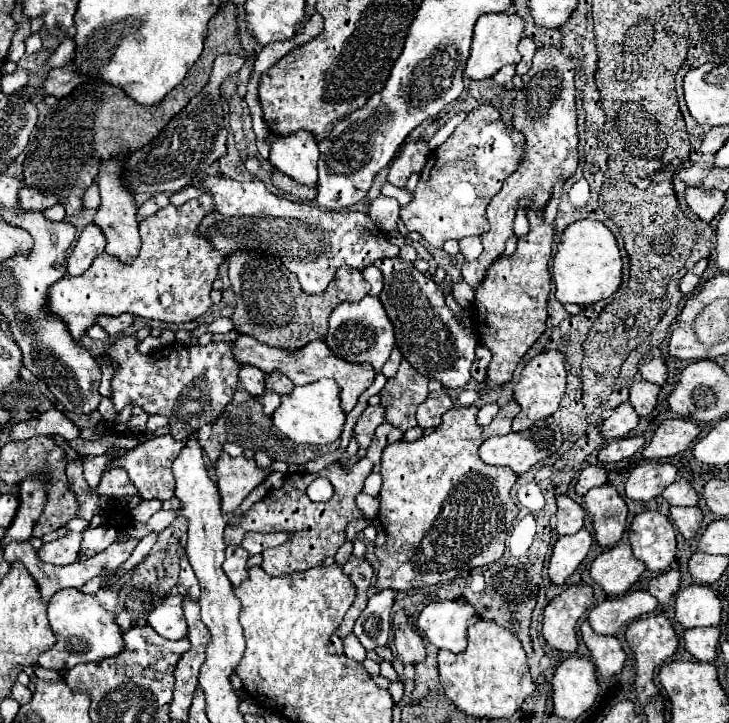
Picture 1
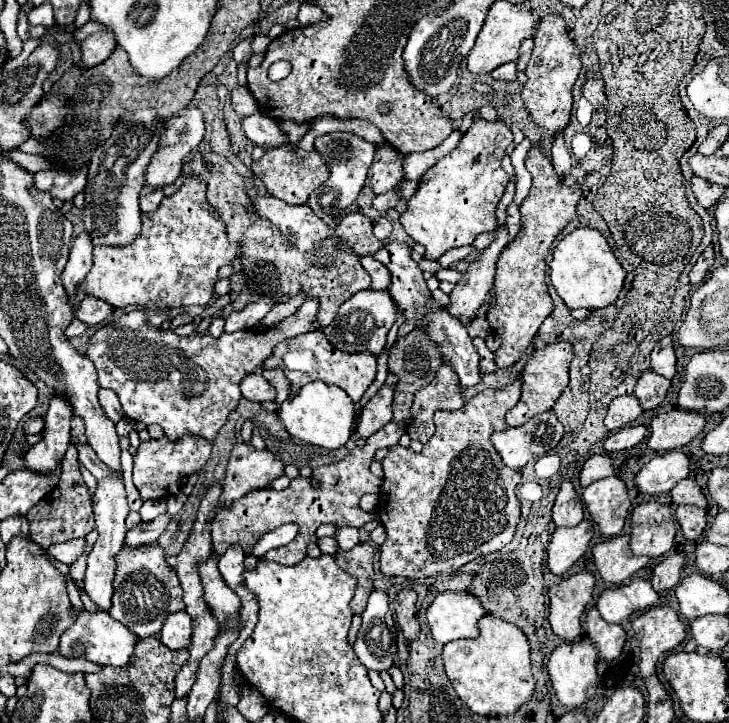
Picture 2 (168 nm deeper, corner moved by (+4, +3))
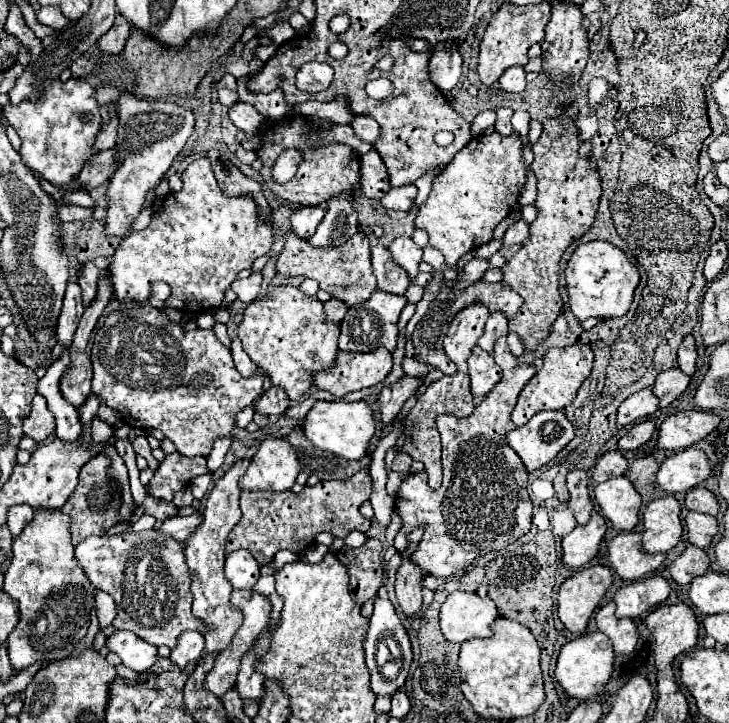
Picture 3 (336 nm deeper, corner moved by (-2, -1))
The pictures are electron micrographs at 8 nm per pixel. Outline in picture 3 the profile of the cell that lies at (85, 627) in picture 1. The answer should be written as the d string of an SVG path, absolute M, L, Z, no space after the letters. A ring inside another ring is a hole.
M114 630L114 634L106 638L106 646L110 652L120 656L124 666L134 672L148 670L158 656L158 648L146 644L142 638L130 634L128 630Z

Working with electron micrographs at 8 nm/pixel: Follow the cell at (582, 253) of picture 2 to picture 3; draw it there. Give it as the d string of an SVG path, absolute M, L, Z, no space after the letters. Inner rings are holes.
M586 242L580 244L564 270L566 278L566 294L570 300L572 314L582 322L590 316L596 318L612 318L624 316L630 310L632 294L640 282L640 274L636 266L626 258L626 254L610 246L608 242Z

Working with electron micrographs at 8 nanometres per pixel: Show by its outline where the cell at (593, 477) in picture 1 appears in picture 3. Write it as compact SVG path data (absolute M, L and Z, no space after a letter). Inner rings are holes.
M606 452L598 464L594 466L594 472L592 472L592 480L596 484L608 480L608 478L614 478L614 476L622 476L624 470L626 470L626 458L620 454L620 452Z

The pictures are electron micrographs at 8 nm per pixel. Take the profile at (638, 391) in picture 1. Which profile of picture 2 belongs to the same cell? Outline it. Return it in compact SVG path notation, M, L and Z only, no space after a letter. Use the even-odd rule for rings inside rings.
M650 370L650 372L644 372L640 376L634 394L640 400L644 410L652 410L652 408L656 408L664 400L668 388L670 388L670 380Z

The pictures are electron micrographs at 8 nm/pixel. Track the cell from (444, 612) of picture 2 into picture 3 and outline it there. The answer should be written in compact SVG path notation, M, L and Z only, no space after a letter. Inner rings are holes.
M452 592L446 602L440 608L440 628L442 634L448 642L466 642L472 638L486 638L490 636L490 624L496 620L496 604L486 596L480 598L478 594L468 594L468 592Z

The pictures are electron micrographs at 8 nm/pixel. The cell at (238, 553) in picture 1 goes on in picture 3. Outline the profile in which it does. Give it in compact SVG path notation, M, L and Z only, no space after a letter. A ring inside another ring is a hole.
M236 550L236 552L228 554L224 570L226 570L226 578L230 580L234 590L250 590L260 576L258 562L246 550Z

